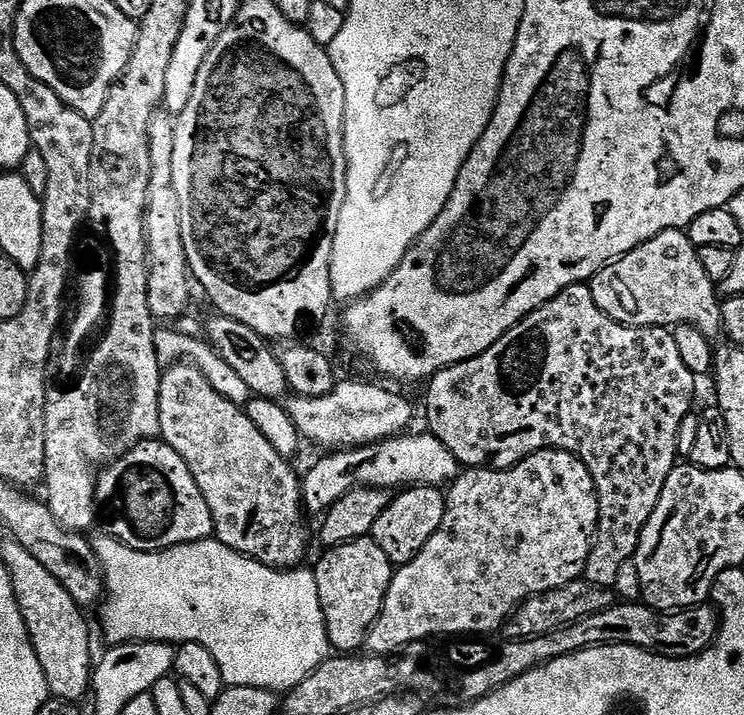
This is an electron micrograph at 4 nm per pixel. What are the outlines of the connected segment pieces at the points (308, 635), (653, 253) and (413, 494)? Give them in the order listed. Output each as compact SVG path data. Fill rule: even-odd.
M100 534L100 537L94 540L94 547L96 557L100 560L100 569L104 572L106 604L108 600L109 606L112 607L112 638L110 638L112 644L125 644L131 640L161 640L162 643L173 646L186 642L198 642L202 646L206 646L206 650L210 650L210 654L214 654L214 662L218 662L227 687L254 686L255 688L266 688L269 692L277 694L298 686L298 682L302 682L302 678L309 676L329 655L330 645L326 634L326 622L322 614L322 602L318 598L318 582L316 573L311 567L297 566L287 570L271 568L257 560L249 560L240 552L230 550L230 546L226 546L215 538L179 544L161 552L139 552L118 542L113 536Z
M668 228L662 234L642 242L630 254L612 261L590 281L594 294L594 302L598 302L598 310L602 310L614 322L625 324L631 328L667 328L677 324L689 324L709 338L721 335L724 323L720 306L721 297L717 285L706 278L706 270L702 270L702 262L698 262L697 248L690 242L687 231L678 228Z
M408 486L397 491L391 502L378 514L378 522L374 522L370 539L382 546L382 554L393 566L410 562L420 553L422 546L434 538L434 530L442 526L442 518L448 505L445 493L436 486Z

